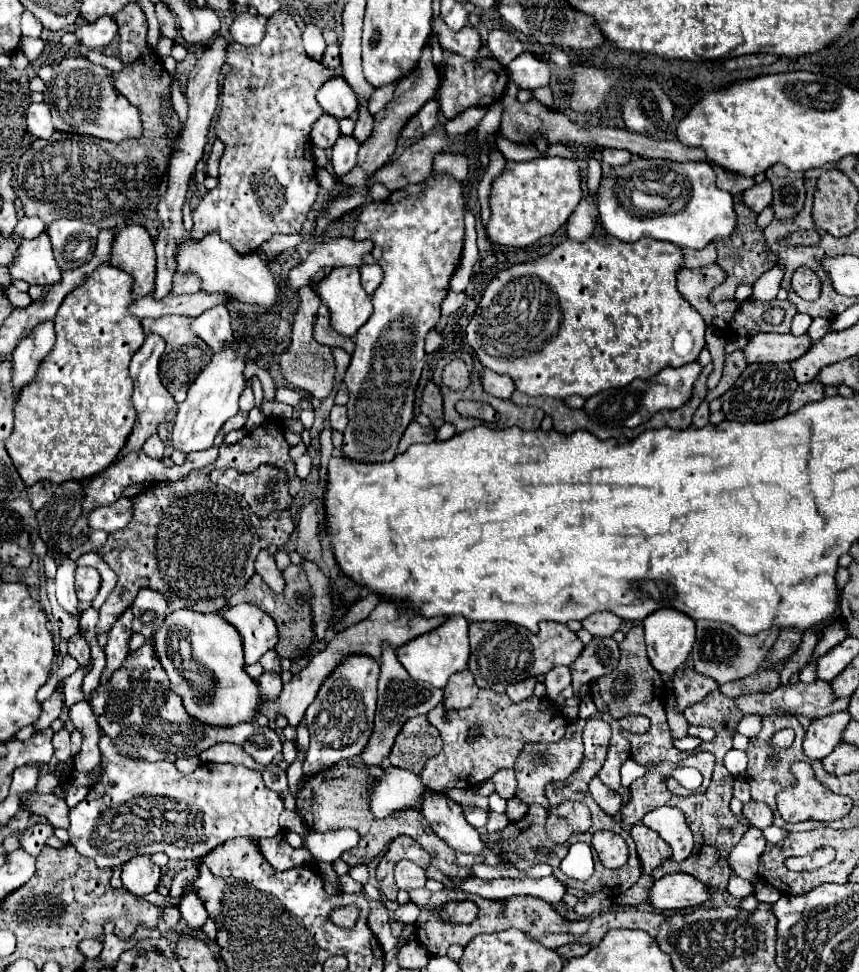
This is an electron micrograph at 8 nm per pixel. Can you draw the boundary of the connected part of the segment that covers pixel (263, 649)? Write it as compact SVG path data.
M252 604L230 606L220 612L220 616L232 624L242 636L244 660L246 664L258 662L268 650L278 644L278 630L274 620Z

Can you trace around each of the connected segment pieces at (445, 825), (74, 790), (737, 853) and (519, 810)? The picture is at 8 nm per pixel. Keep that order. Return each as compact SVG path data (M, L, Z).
M430 792L428 800L424 800L422 812L426 820L430 822L432 830L456 852L482 856L484 864L488 866L500 866L500 856L492 852L476 828L472 828L466 818L460 804L452 802L450 798Z
M68 786L66 790L68 791L66 793L65 802L70 809L81 802L89 792L89 788L87 787Z
M750 826L746 830L746 834L742 836L742 840L730 852L728 864L730 864L732 872L738 874L740 878L746 878L746 880L756 876L758 874L758 860L760 860L760 854L764 852L764 848L766 848L766 838L764 838L762 830Z
M514 796L507 801L505 815L508 817L509 821L515 822L516 820L520 820L520 818L526 814L528 808L527 804Z

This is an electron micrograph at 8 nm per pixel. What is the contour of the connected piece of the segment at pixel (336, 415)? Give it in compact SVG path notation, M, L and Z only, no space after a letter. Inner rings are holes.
M334 406L330 410L330 424L334 430L344 432L346 424L348 424L348 414L346 414L346 406Z

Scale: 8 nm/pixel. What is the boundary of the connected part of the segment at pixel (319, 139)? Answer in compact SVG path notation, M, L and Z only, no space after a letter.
M328 114L320 116L320 118L316 120L316 124L314 124L312 132L310 132L312 144L314 144L314 146L318 146L318 148L324 148L324 150L332 148L332 146L334 146L334 142L338 140L338 136L340 136L338 120L336 120L336 118L332 118L332 116L328 116Z

